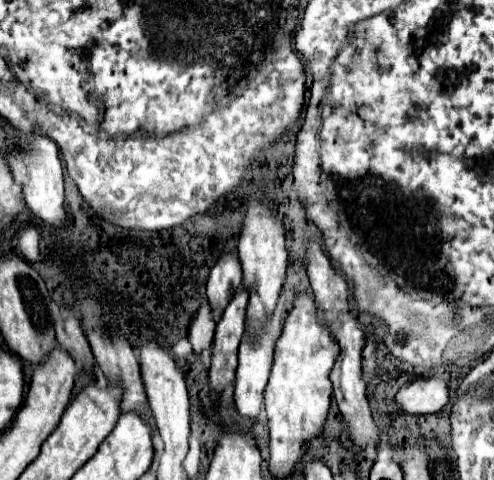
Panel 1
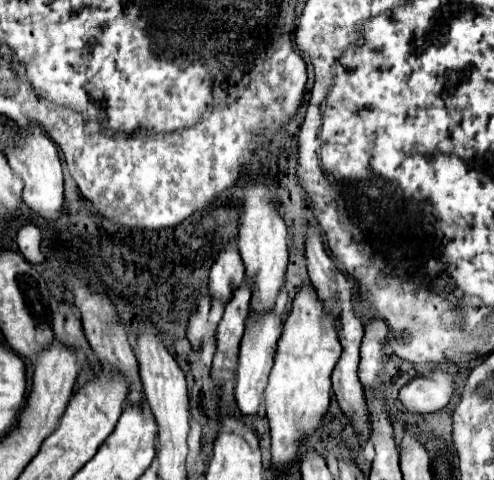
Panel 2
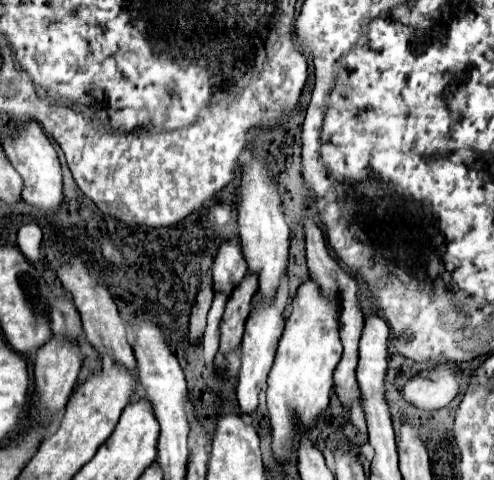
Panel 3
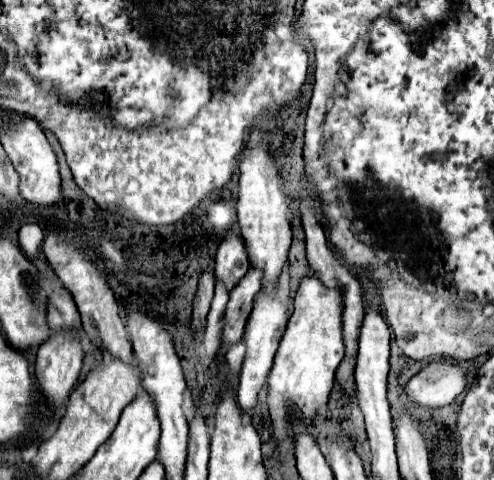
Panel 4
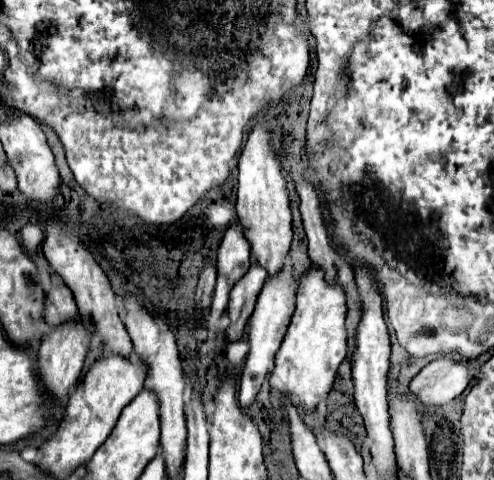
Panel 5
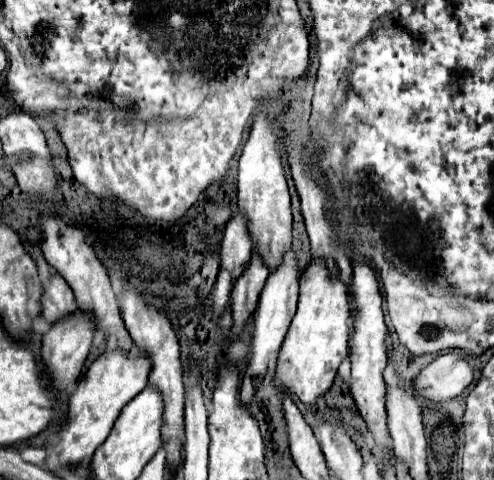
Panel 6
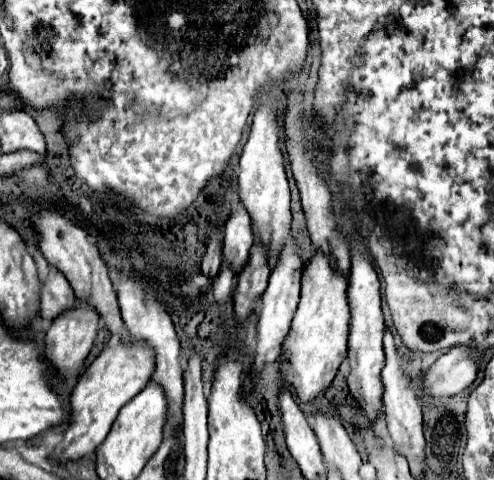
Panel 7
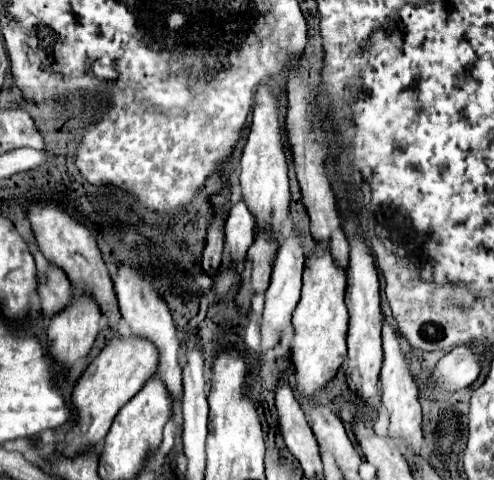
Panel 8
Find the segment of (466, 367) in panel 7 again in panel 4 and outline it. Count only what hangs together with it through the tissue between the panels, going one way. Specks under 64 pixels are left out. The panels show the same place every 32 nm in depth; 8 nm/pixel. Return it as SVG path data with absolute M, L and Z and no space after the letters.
M440 358L422 368L408 384L406 394L420 406L440 408L466 388L466 368L450 358Z

